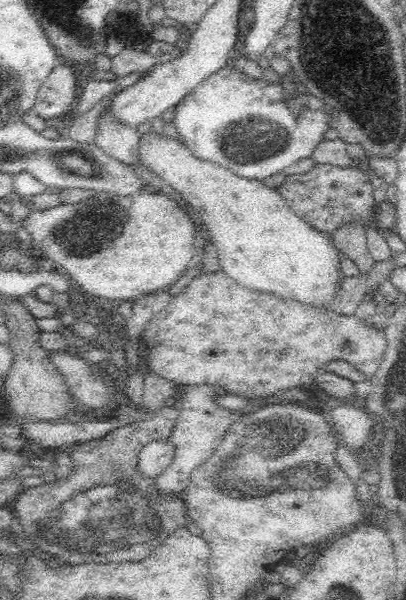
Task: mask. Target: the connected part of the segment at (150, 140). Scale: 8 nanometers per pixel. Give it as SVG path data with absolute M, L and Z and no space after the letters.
M151 129L146 136L140 135L139 159L141 164L180 192L184 201L187 200L188 208L204 223L207 241L217 248L219 263L226 276L250 290L272 292L282 300L296 300L306 306L332 311L337 288L346 277L340 269L339 251L330 237L318 232L290 209L280 193L259 180L247 179L214 162L202 161L193 156L186 145L164 133L156 135Z

